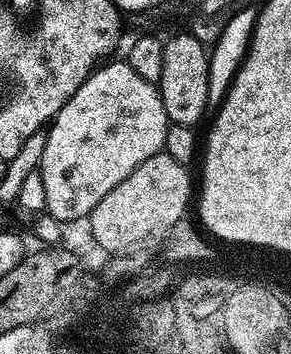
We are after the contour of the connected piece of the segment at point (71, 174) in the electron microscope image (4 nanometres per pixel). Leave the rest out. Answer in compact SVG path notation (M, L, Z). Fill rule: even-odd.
M126 60L110 62L108 61L106 64L103 64L108 64L108 66L100 65L98 68L92 69L85 81L77 88L77 92L73 92L73 96L69 96L67 103L57 111L55 117L51 119L45 130L47 139L45 140L44 154L41 156L37 173L41 176L41 180L45 184L46 213L52 214L57 221L64 224L70 224L70 222L77 221L78 218L86 219L90 216L93 208L97 208L97 204L101 204L103 197L111 192L121 180L125 180L125 176L129 176L129 172L133 172L133 168L137 168L145 160L149 160L149 156L160 153L165 144L165 132L169 123L167 121L167 113L165 112L165 104L159 95L158 85L149 80L141 80L141 76L137 76L137 72L133 72L133 68Z

